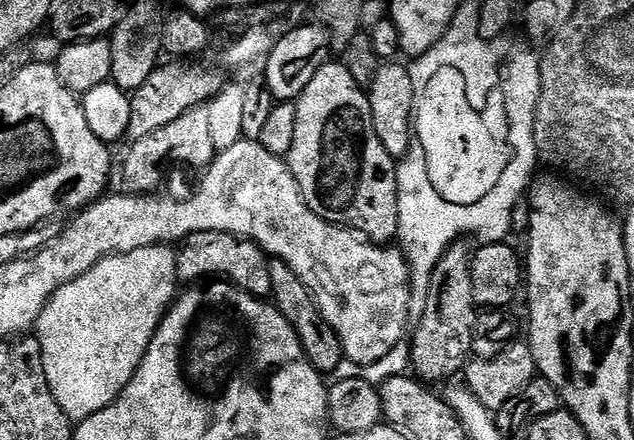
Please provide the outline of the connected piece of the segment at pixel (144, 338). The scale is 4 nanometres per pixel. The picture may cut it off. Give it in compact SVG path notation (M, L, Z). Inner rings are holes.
M170 245L132 249L132 253L120 251L116 255L110 255L106 259L100 260L96 265L92 265L92 269L88 269L88 273L76 277L76 281L68 281L63 287L56 289L56 293L47 301L40 313L36 324L36 337L40 341L44 377L48 377L48 389L52 389L52 397L56 397L56 405L60 405L60 409L64 409L71 424L82 423L88 417L100 413L100 409L104 409L118 400L122 390L132 381L140 361L144 361L144 353L148 353L148 345L152 345L152 337L158 326L162 324L162 319L170 310L170 305L174 302L179 291L178 256L175 248Z

